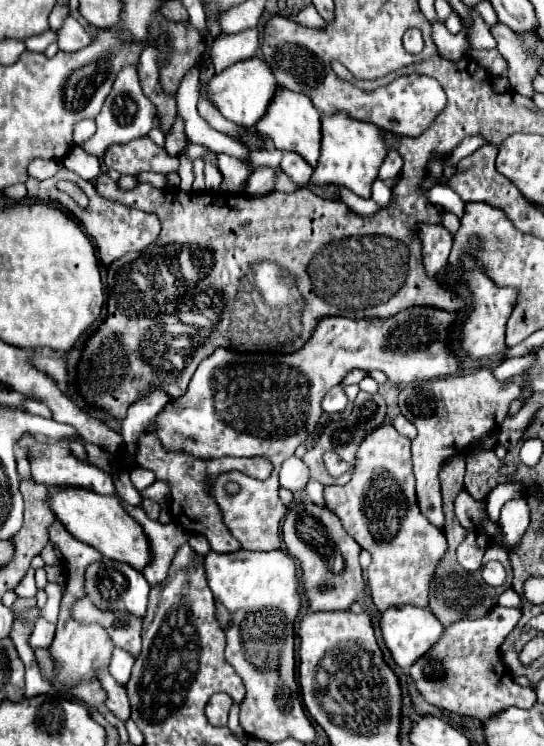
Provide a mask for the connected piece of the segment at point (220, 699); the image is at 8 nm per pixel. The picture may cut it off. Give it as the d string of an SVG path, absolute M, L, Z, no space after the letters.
M222 692L214 694L208 700L208 706L206 706L206 716L208 716L210 724L214 724L214 726L226 726L230 704L232 704L232 698L228 694L222 694Z

